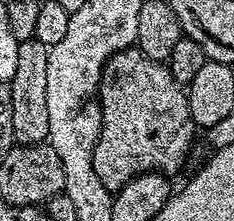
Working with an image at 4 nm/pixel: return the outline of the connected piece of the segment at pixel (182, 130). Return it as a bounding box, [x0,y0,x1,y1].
[92,48,196,192]

